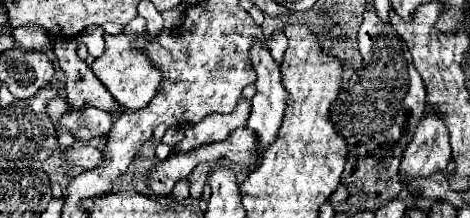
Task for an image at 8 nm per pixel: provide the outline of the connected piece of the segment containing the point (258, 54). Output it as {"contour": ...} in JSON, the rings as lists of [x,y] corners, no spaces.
{"contour":[[[256,40],[250,48],[250,60],[252,60],[252,68],[258,74],[258,80],[254,82],[256,86],[256,96],[252,98],[252,114],[248,118],[248,128],[252,128],[258,136],[260,136],[260,152],[276,138],[276,132],[282,124],[284,118],[284,110],[288,106],[288,90],[282,84],[282,64],[278,64],[272,54],[270,48],[266,46],[266,42]]]}

